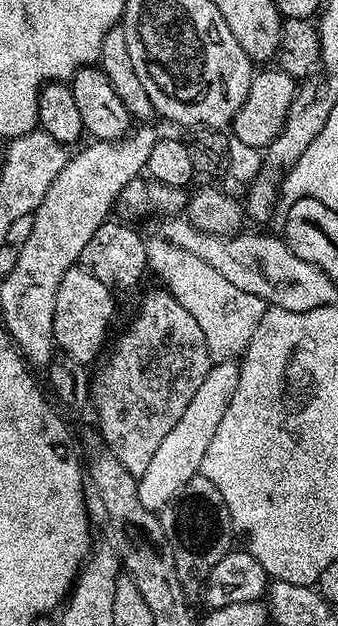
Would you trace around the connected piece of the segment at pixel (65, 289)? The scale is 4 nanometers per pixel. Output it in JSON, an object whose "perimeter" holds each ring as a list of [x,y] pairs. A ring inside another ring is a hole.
{"perimeter":[[[82,267],[65,271],[61,287],[57,287],[57,307],[53,307],[53,335],[58,352],[69,355],[80,363],[88,363],[99,352],[104,352],[107,328],[115,313],[116,294],[101,279],[89,275]],[[103,349],[103,350],[102,350]]]}

